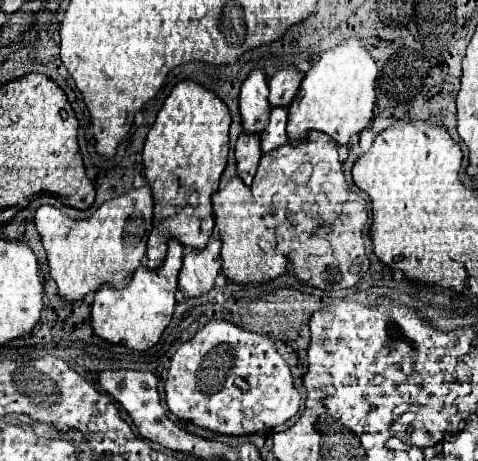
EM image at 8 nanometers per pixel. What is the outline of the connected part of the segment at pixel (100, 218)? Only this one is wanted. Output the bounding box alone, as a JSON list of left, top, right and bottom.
[35,182,153,300]

